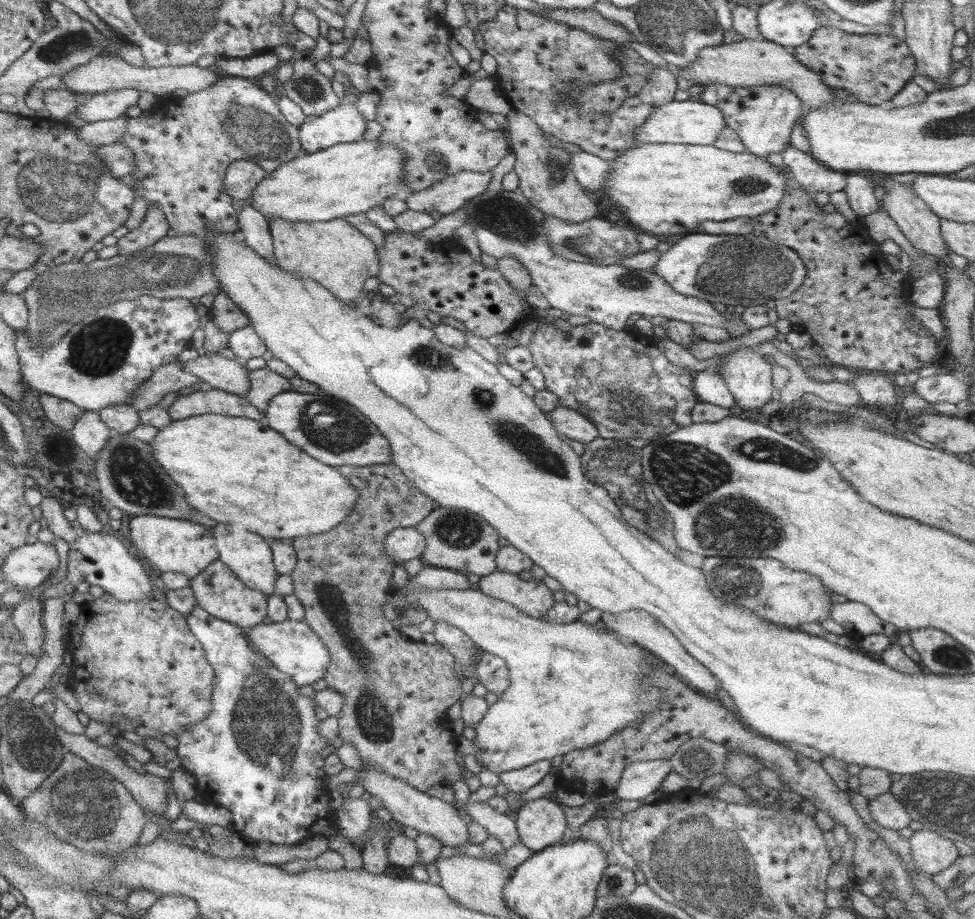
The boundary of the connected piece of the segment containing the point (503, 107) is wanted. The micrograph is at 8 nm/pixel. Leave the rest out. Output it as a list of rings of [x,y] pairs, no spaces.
[[[490,76],[480,80],[476,80],[473,77],[470,89],[466,92],[464,100],[482,111],[508,115],[511,112],[511,104],[502,94],[497,94],[497,88],[498,81]]]

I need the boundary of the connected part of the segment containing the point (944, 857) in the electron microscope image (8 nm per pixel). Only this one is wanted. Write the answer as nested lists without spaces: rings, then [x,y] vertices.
[[[932,830],[914,831],[908,840],[915,866],[929,876],[952,866],[959,857],[954,841]]]

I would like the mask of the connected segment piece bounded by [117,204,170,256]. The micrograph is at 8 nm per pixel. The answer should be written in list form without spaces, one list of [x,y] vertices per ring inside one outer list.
[[[148,204],[146,216],[141,225],[118,239],[117,245],[120,246],[118,256],[132,256],[132,253],[145,249],[164,238],[168,230],[170,225],[164,213],[158,207]]]

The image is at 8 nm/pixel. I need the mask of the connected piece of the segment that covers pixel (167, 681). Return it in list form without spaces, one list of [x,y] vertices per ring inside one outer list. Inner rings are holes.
[[[105,592],[100,598],[92,602],[84,602],[80,605],[80,616],[77,622],[70,626],[68,632],[68,648],[72,651],[74,662],[72,664],[73,674],[68,677],[67,685],[72,689],[75,699],[80,703],[80,710],[92,719],[104,724],[116,726],[120,731],[132,731],[141,736],[142,739],[163,741],[164,734],[178,737],[184,732],[204,720],[212,710],[212,691],[217,682],[214,667],[208,662],[205,655],[205,648],[198,642],[196,635],[189,629],[187,616],[180,614],[171,607],[168,607],[160,600],[150,600],[150,602],[122,602],[116,600],[111,593]]]

